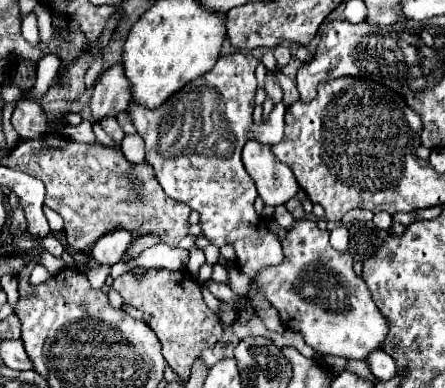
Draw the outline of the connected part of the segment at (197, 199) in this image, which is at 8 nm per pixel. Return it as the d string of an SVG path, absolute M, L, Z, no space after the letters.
M238 51L222 55L212 71L184 85L162 105L154 109L136 101L130 101L128 105L128 115L146 141L146 163L154 167L166 195L200 213L202 233L212 241L212 245L222 247L224 243L232 243L238 265L250 279L254 279L262 269L284 261L280 239L268 229L256 227L260 221L254 211L254 199L258 193L240 161L248 135L269 145L277 144L284 137L286 107L282 103L274 107L270 121L262 127L256 127L252 121L256 65L258 59L252 53Z

